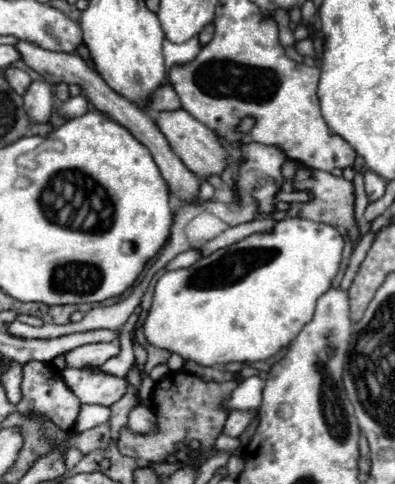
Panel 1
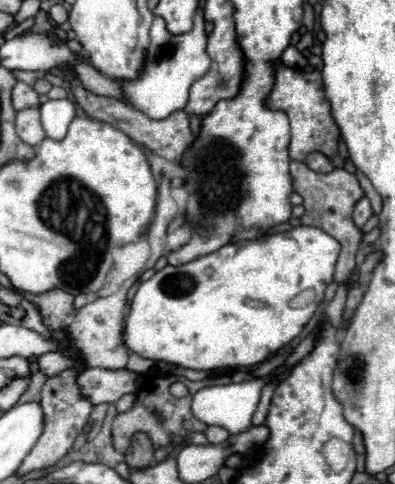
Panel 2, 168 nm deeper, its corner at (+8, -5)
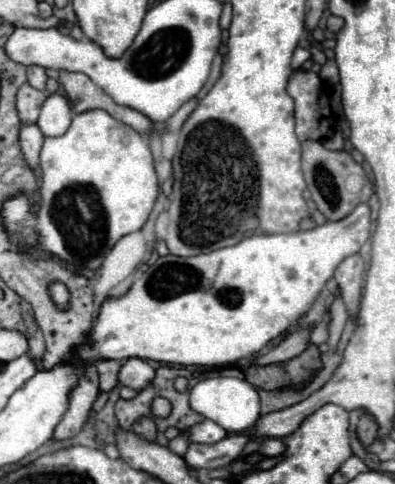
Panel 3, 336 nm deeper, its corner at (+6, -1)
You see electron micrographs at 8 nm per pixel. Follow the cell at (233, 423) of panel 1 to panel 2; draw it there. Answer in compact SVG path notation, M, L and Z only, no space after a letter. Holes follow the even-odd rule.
M208 427L204 435L206 435L206 439L210 443L224 443L230 437L230 433L226 429L222 429L222 427Z

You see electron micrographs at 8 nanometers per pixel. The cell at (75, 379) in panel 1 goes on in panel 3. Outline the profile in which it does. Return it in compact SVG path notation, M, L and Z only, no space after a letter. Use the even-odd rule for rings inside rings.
M128 359L118 373L120 385L130 387L134 391L142 391L152 379L154 379L154 369L144 359Z

